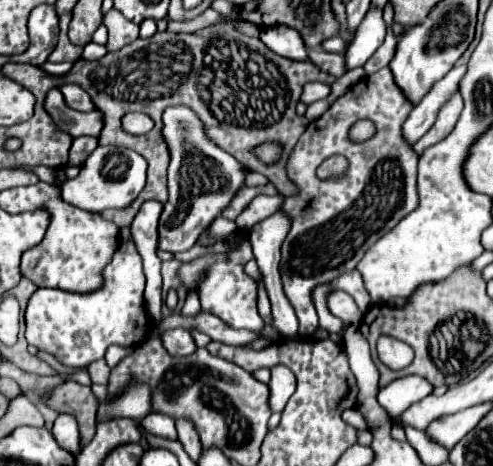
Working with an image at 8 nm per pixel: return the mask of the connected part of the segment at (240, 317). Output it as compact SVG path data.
M244 237L240 247L228 255L208 255L208 257L200 257L200 259L186 263L180 269L180 277L182 277L184 285L190 289L190 287L198 285L200 273L204 269L208 269L206 279L198 285L202 309L214 313L232 329L248 329L252 333L260 333L264 329L264 323L256 309L256 281L244 273L244 263L250 259L252 259L252 249L250 249L248 239Z

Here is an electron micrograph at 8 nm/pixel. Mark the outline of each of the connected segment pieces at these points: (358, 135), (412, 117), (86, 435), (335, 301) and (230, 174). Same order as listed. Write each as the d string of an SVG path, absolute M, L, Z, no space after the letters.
M360 119L360 121L356 121L356 123L350 127L348 135L350 135L350 139L356 141L356 143L368 141L370 137L376 135L376 125L374 125L370 119Z
M460 65L460 67L454 67L452 71L448 71L448 75L444 79L440 79L430 89L430 93L412 109L412 113L408 115L408 119L404 121L404 127L402 127L406 141L410 141L414 145L430 129L430 125L438 117L438 111L460 89L460 81L464 79L466 71L468 71L466 65Z
M64 381L56 387L48 399L48 403L58 413L70 413L78 419L82 443L90 443L96 433L96 413L100 407L98 397L90 387L80 385L76 381Z
M334 289L334 291L328 295L328 301L326 301L326 303L328 303L330 313L336 315L336 317L340 317L342 321L352 323L352 325L360 323L360 315L362 315L362 313L360 313L354 297L348 295L346 291Z
M168 107L164 111L164 139L170 143L172 161L168 173L168 201L164 203L164 215L160 217L160 243L162 251L182 253L188 251L198 237L222 215L222 211L244 187L246 169L226 151L208 141L200 119L192 115L188 107Z

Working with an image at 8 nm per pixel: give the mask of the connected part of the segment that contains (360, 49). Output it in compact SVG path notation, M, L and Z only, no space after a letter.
M370 5L364 21L354 31L354 39L348 47L346 53L348 69L362 67L374 55L374 51L384 43L384 37L386 37L386 23L382 19L382 9Z

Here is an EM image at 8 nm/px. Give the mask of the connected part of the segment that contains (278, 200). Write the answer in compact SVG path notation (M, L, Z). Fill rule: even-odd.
M260 195L252 201L252 205L248 209L244 209L244 213L240 215L240 219L236 219L236 225L238 229L250 229L252 225L256 225L258 221L270 217L272 213L280 211L284 199L280 195L274 195L274 197L266 197L266 195Z

